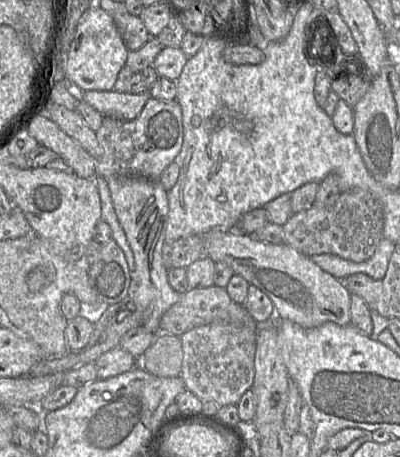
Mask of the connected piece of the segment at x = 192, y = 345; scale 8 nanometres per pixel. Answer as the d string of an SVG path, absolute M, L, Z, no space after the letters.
M211 323L183 333L180 336L183 350L180 377L186 389L202 401L214 401L220 407L237 405L254 382L257 332L255 328Z

